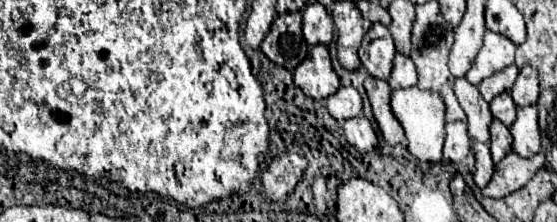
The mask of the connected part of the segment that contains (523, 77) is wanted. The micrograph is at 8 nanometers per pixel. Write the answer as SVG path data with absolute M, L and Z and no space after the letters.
M523 67L519 71L519 77L511 89L511 95L519 107L535 105L539 101L539 77L533 67Z

